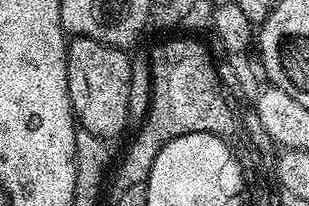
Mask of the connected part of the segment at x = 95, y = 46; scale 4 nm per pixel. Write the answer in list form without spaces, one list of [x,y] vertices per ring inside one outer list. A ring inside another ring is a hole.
[[[88,37],[74,38],[67,46],[69,99],[75,120],[93,135],[119,137],[131,113],[131,61],[121,49]]]

